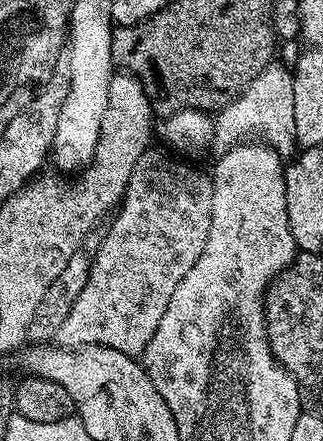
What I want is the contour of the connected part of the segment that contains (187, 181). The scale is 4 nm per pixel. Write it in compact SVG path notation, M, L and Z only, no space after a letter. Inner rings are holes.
M151 147L137 159L129 187L114 214L115 222L108 227L99 250L94 250L88 283L54 334L54 340L60 346L80 349L83 345L104 345L113 351L142 354L149 339L153 339L153 331L157 331L157 323L161 323L161 315L165 315L165 307L169 307L169 299L173 299L173 291L177 291L177 283L181 283L181 279L189 275L193 263L201 259L205 239L209 239L209 223L213 219L213 183L206 172L186 165L183 162L186 160L163 153Z

